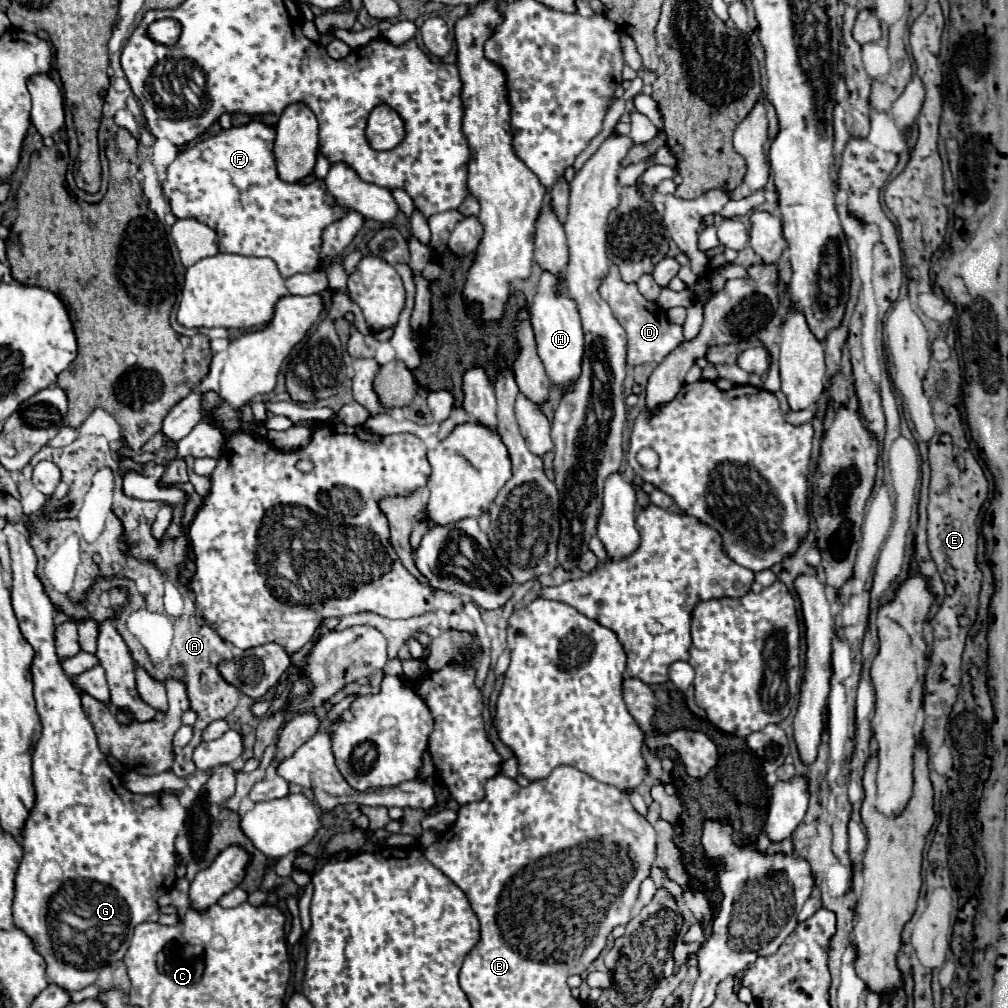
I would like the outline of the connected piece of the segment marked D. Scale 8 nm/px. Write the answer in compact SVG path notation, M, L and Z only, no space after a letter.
M611 264L607 280L599 286L599 294L601 298L611 306L611 310L615 312L615 318L619 320L619 324L625 328L627 332L627 364L637 366L637 364L661 364L663 358L673 352L679 344L685 342L683 338L683 328L677 324L671 324L665 316L665 312L653 304L647 302L635 284L623 284L623 280L619 280L619 270L615 268L615 264Z

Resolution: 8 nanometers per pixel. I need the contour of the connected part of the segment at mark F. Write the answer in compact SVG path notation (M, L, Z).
M259 120L231 126L183 148L167 168L161 186L173 216L177 220L195 218L213 228L223 254L271 258L281 276L289 278L319 268L323 230L349 210L335 202L319 178L309 184L283 182L277 174L273 142L275 128Z

